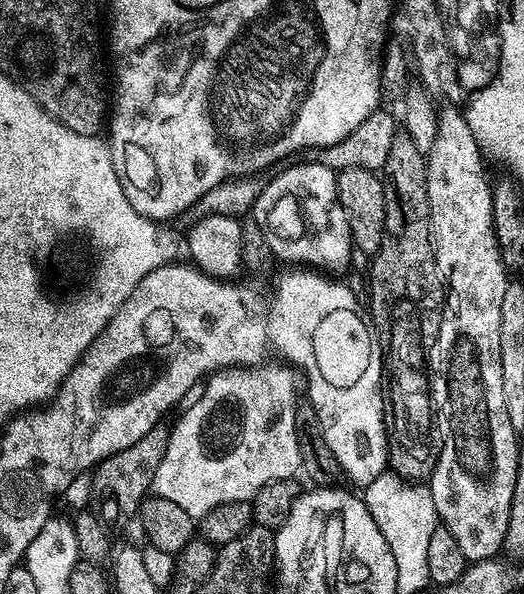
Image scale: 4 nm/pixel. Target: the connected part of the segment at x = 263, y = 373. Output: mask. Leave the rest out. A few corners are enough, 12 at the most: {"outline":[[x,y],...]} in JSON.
{"outline":[[227,367],[151,491],[195,521],[302,470],[281,367]]}

